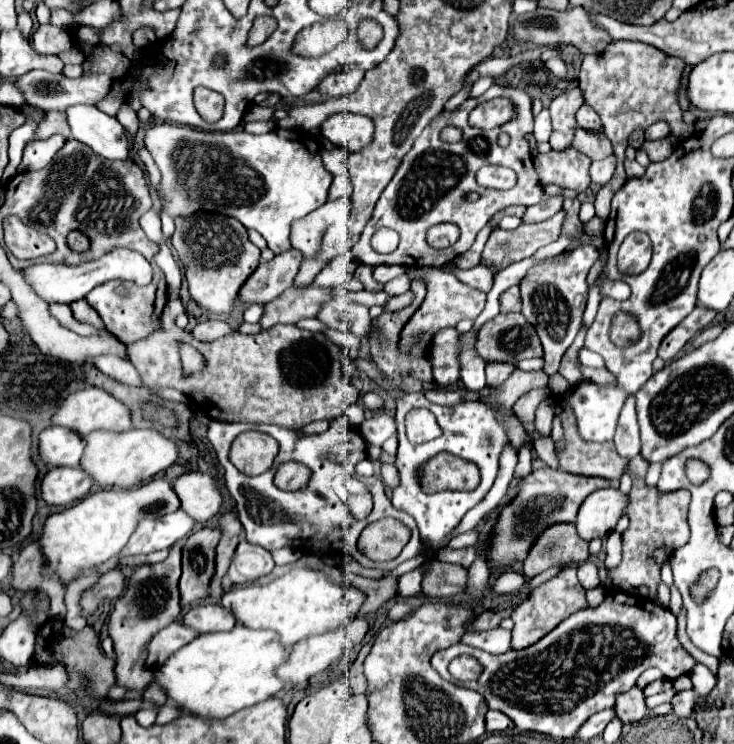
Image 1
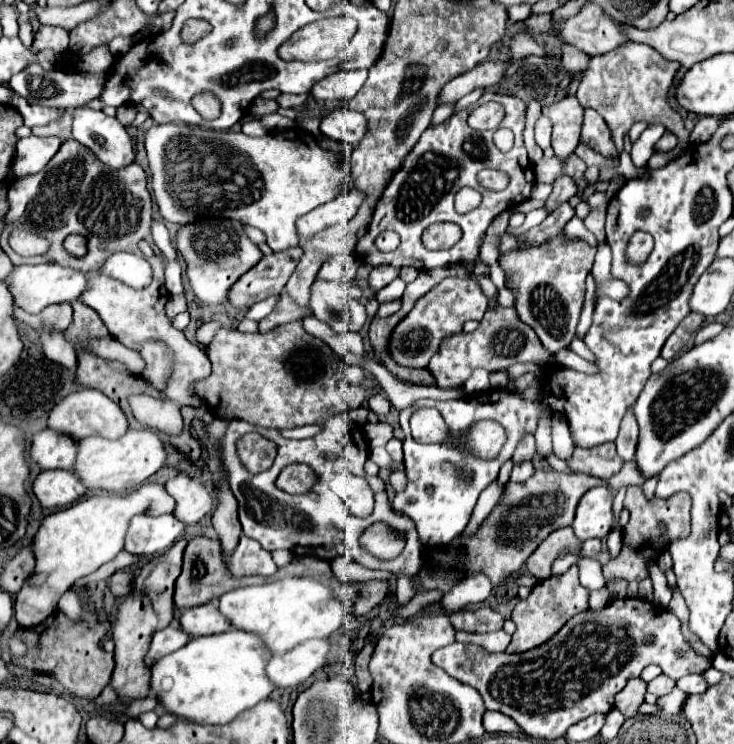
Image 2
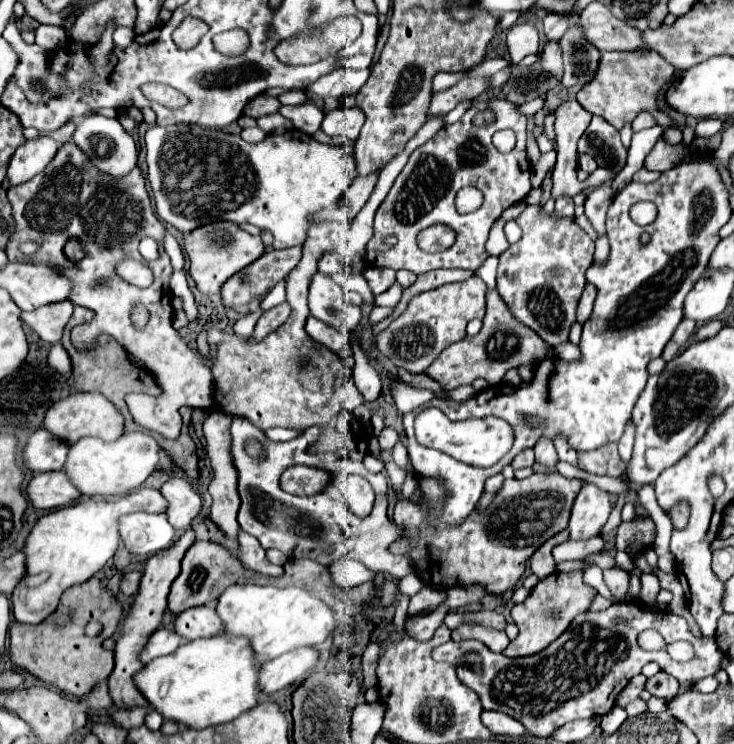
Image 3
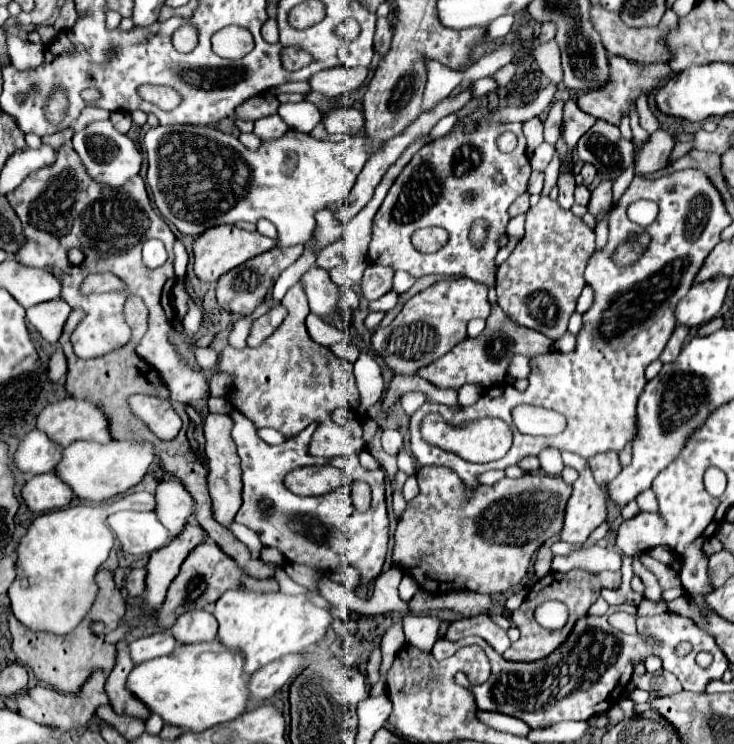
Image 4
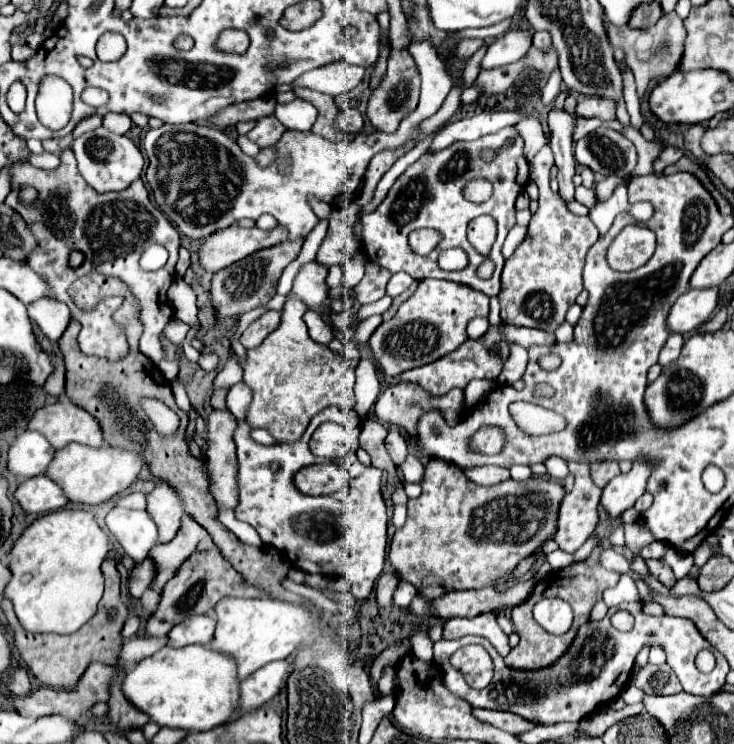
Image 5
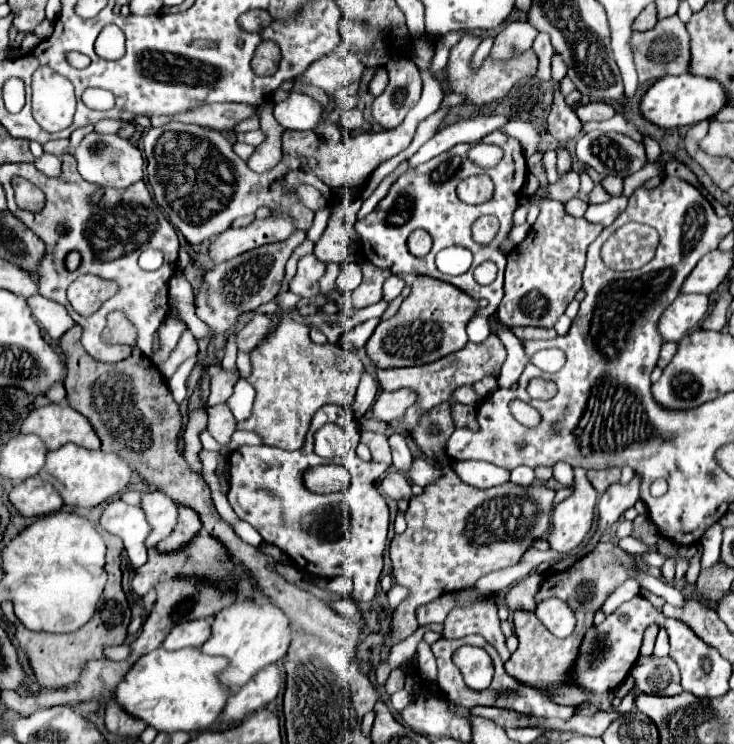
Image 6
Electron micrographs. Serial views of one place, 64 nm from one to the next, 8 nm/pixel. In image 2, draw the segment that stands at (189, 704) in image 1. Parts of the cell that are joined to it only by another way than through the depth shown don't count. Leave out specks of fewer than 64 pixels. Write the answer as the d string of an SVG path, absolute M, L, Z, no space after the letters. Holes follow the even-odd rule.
M228 630L192 638L184 648L158 660L152 670L152 690L166 710L198 724L226 724L240 712L266 700L276 686L266 674L270 652L260 634Z

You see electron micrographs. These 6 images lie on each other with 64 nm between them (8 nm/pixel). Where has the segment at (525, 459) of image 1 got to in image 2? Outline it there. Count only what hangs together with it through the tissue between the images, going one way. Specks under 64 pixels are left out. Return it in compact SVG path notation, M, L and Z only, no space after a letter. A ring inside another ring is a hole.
M524 460L524 462L520 462L520 464L514 466L510 480L512 480L512 482L522 482L522 480L526 480L526 478L532 476L532 474L534 474L532 462L530 462L530 460Z

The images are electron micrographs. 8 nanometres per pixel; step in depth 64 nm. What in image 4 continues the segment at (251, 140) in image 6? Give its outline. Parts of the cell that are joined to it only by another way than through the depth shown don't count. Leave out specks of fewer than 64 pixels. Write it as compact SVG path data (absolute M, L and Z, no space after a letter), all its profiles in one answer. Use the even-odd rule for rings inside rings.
M274 114L256 120L254 132L260 136L260 140L274 140L284 136L284 132L288 132L288 124L284 124L284 120L278 114Z

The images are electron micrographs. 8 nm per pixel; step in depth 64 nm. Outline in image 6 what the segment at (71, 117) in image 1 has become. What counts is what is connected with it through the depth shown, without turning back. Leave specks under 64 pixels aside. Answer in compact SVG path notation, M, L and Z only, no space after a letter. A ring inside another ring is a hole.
M98 132L86 134L80 146L74 150L74 156L78 160L80 176L102 188L128 188L130 184L142 180L144 176L142 174L144 160L140 150L134 144L130 144L130 140L120 138L116 134L98 134Z

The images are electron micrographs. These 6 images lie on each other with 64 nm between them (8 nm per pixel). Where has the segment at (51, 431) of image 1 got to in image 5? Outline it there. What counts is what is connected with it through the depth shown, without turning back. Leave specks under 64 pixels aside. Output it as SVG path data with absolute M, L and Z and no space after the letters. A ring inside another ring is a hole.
M22 432L8 450L8 470L18 478L32 478L44 474L54 460L56 450L40 432Z

